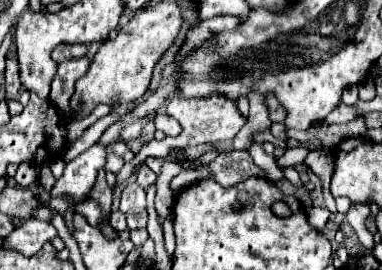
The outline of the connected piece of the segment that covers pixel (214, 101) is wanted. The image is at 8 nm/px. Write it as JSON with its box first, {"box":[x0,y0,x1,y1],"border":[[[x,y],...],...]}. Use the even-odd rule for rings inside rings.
{"box":[138,95,244,159],"border":[[[180,95],[172,97],[168,101],[168,107],[166,111],[172,115],[172,117],[178,117],[180,125],[182,125],[182,133],[178,137],[166,137],[162,141],[150,141],[146,143],[138,157],[144,159],[144,157],[160,157],[160,159],[166,159],[170,157],[170,153],[176,149],[176,151],[184,151],[188,147],[194,147],[194,145],[202,145],[202,143],[210,143],[210,145],[216,145],[220,141],[228,141],[228,139],[234,139],[236,133],[244,127],[244,119],[236,107],[236,101],[230,101],[222,95],[210,95],[206,99],[184,99]]]}

